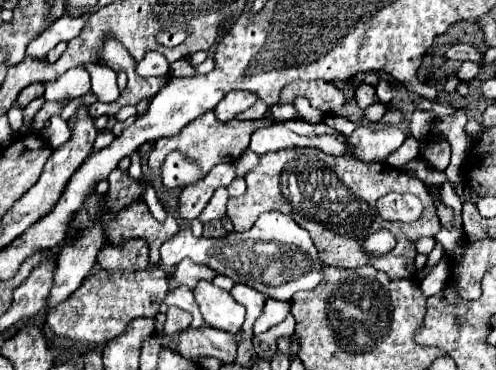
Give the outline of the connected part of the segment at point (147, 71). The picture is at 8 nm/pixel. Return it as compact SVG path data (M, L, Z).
M150 51L138 65L136 65L136 75L148 79L148 77L164 77L164 75L170 75L170 65L168 61L156 53L156 51Z

